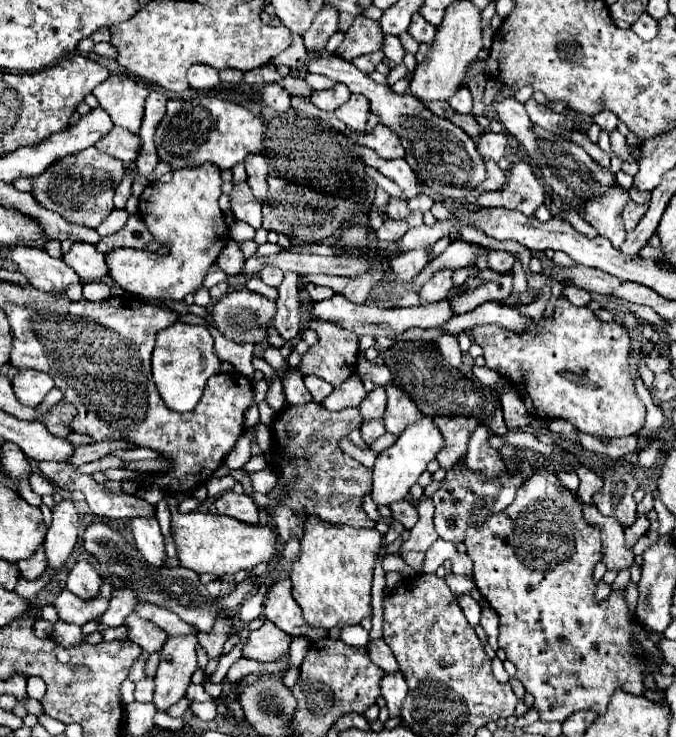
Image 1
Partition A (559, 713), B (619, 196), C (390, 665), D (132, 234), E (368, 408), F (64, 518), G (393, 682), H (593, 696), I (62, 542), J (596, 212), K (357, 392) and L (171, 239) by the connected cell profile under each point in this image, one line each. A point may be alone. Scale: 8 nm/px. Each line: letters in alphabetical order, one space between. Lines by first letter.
A H
B J
C
D
E
F I
G
K
L

